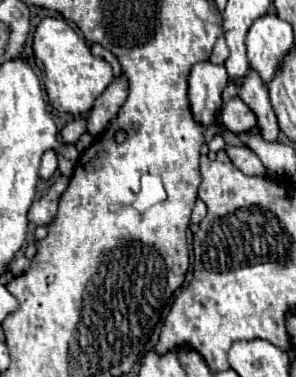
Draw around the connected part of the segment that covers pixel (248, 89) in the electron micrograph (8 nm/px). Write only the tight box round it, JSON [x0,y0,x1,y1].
[239,68,279,142]

